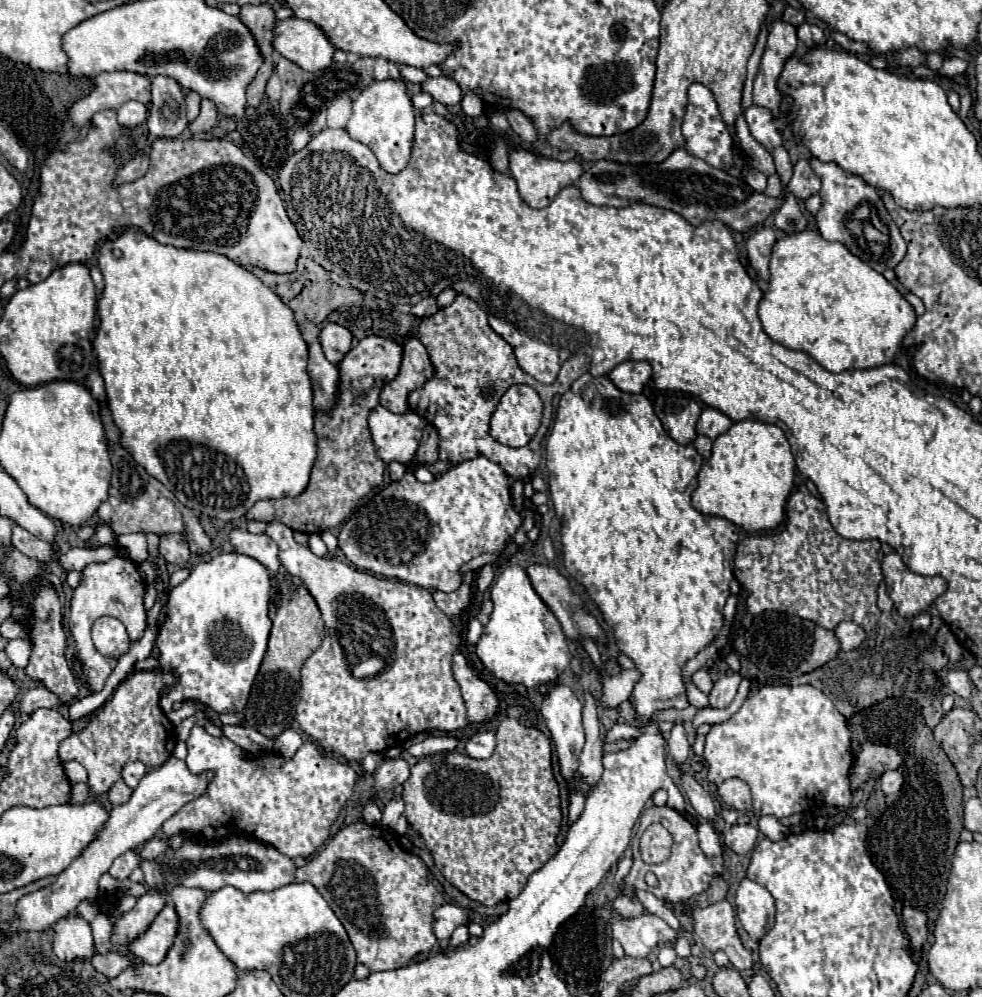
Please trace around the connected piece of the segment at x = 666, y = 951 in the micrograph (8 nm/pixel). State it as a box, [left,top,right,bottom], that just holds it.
[659,944,677,966]

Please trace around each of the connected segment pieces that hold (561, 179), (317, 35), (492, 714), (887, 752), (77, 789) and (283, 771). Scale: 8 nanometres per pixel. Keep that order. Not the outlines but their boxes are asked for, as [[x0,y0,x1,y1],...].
[[509,150,583,208],[273,18,337,72],[453,650,499,724],[850,742,901,791],[71,783,89,804],[161,726,357,858]]

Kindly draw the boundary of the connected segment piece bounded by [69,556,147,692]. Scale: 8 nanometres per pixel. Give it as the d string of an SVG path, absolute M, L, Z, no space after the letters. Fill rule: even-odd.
M115 556L107 562L93 562L93 564L85 566L85 570L81 572L81 582L73 590L73 598L71 598L69 628L71 628L71 634L75 638L77 658L83 666L83 676L85 676L85 682L87 682L91 692L101 692L103 690L107 676L111 674L111 670L115 666L113 658L105 658L103 654L99 654L95 650L95 646L91 642L93 622L101 616L113 616L113 618L117 618L125 624L131 642L139 640L141 634L147 628L145 608L143 608L143 594L145 594L145 580L139 574L137 564L131 562L127 556Z

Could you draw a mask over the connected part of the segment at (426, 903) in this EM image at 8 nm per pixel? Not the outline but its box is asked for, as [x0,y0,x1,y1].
[295,820,445,972]

